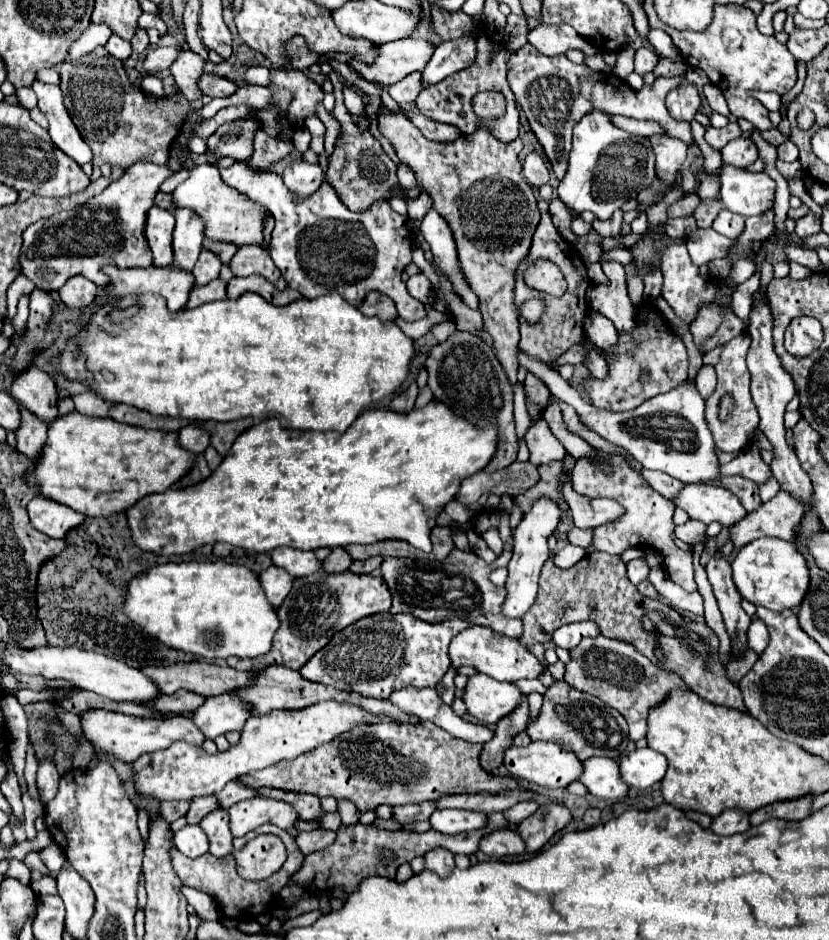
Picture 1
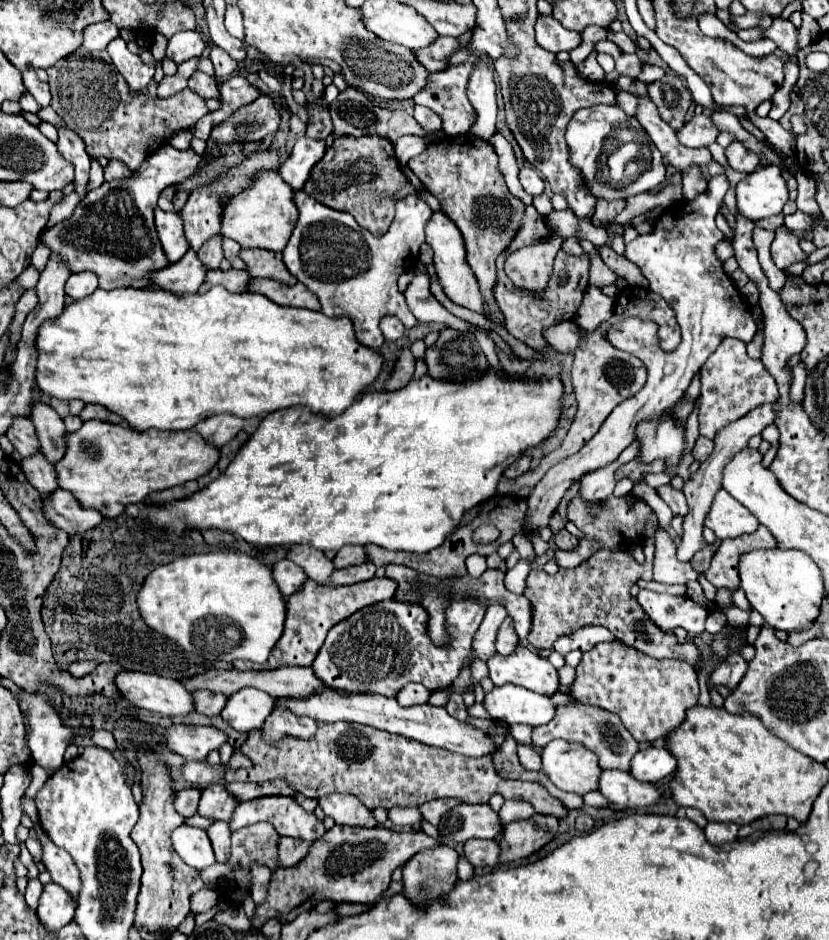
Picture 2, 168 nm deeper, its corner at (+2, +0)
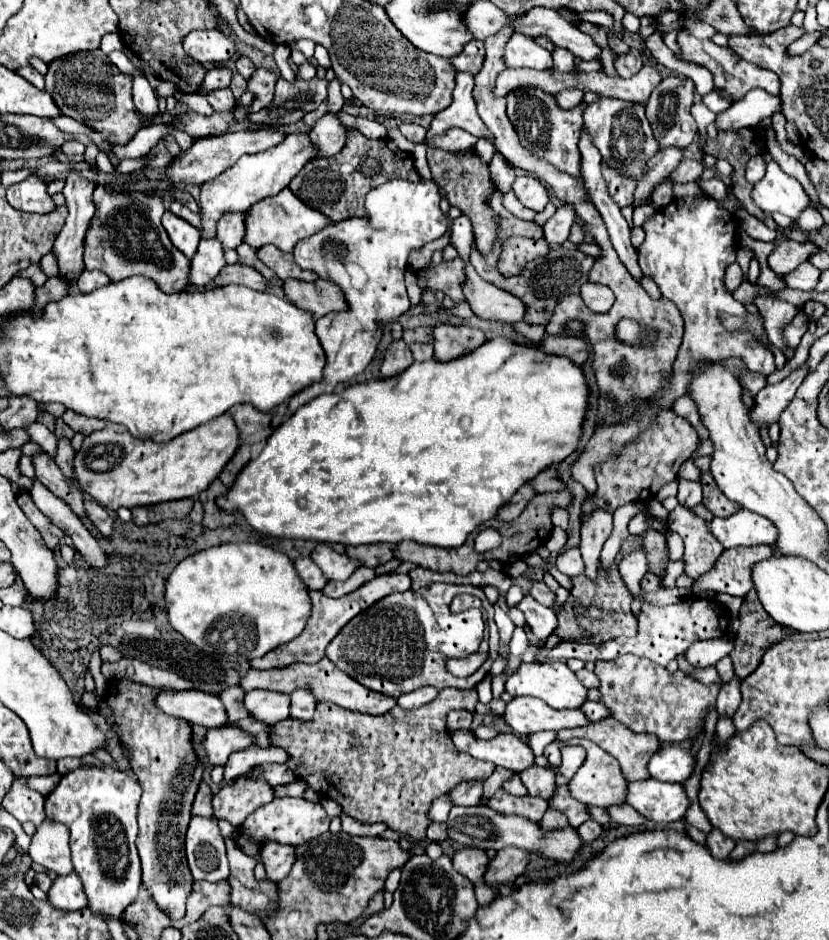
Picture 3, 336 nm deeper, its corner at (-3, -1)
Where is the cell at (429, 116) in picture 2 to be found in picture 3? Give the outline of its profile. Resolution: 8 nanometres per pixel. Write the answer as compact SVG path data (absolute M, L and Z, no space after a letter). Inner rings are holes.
M401 123L399 131L403 133L403 137L411 143L423 143L425 141L425 127L421 125L415 125L415 123Z

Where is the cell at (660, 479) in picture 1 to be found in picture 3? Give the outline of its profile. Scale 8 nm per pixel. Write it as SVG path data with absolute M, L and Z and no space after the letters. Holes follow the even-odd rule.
M677 505L669 513L669 529L677 531L683 537L685 543L685 575L693 581L693 585L699 581L701 575L711 571L723 553L723 545L711 535L707 523L703 519L691 515L691 511L685 505Z

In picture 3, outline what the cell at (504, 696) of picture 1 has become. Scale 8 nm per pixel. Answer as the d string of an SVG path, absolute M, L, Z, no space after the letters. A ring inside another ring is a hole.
M515 697L507 703L505 721L513 727L515 735L527 737L537 731L561 731L567 727L583 727L589 725L589 717L583 711L557 711L547 707L541 699L531 697Z

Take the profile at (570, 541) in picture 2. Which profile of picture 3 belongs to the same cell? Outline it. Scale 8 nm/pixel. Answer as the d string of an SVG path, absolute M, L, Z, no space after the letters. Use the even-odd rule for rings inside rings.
M555 527L555 529L551 531L551 537L547 539L545 547L547 547L551 553L559 553L559 551L563 549L563 545L565 545L565 543L567 543L567 533L565 533L563 529Z

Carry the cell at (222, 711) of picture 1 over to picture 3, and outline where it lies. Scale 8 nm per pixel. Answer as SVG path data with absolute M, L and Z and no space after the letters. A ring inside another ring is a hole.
M255 689L245 695L245 707L251 711L251 717L267 725L275 725L289 717L291 697L285 693Z

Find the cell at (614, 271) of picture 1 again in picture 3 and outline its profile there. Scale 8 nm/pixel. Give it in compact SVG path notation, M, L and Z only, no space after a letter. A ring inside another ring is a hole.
M559 207L557 213L543 227L547 243L551 243L551 245L563 243L569 237L573 219L575 219L575 211L571 211L571 207Z

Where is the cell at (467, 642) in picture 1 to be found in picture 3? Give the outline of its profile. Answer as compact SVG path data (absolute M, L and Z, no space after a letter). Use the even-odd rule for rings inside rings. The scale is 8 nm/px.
M551 661L551 663L523 663L519 671L507 679L505 689L513 695L531 695L541 701L545 701L553 709L579 709L587 701L587 687L581 685L577 675L563 663L563 661Z

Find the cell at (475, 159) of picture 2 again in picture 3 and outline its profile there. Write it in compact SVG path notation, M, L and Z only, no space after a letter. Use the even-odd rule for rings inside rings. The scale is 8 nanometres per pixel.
M427 149L427 161L431 167L433 179L443 187L449 205L459 207L471 219L479 251L489 253L491 245L497 237L497 223L495 223L495 213L487 207L487 199L495 191L495 187L489 179L487 165L483 165L481 159L473 153L469 153L467 157L465 155L461 157L457 153L447 153L447 151L437 151L437 149Z

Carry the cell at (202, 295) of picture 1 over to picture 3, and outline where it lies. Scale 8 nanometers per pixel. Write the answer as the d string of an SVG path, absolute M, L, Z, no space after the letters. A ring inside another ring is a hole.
M235 263L235 265L225 265L221 269L221 273L215 277L215 285L245 285L249 289L255 289L255 291L265 291L265 277L247 267L247 265L241 265L241 263Z

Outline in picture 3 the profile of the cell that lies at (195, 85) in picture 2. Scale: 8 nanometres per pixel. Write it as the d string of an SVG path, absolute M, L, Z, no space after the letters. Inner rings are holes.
M223 89L223 91L215 91L211 95L205 95L205 99L209 101L209 105L215 109L215 111L231 111L235 109L235 97L231 93L231 89Z

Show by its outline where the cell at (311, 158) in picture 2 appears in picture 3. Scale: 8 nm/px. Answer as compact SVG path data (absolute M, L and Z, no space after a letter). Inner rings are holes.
M327 113L311 127L309 137L313 139L315 147L321 151L321 157L327 157L341 151L341 147L345 145L347 131L349 127L345 127L337 115Z

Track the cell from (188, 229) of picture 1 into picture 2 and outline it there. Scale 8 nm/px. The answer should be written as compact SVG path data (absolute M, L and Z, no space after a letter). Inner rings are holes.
M260 152L260 154L252 154L248 158L244 158L238 166L230 168L230 172L224 176L224 178L218 178L214 180L210 186L202 186L202 188L196 188L190 192L190 198L186 200L184 208L180 210L180 216L184 220L184 236L190 244L190 248L194 252L200 250L200 246L210 240L212 236L220 234L220 212L222 212L222 202L230 196L230 194L236 194L238 190L246 188L248 182L256 176L258 170L278 170L278 154L276 152Z

